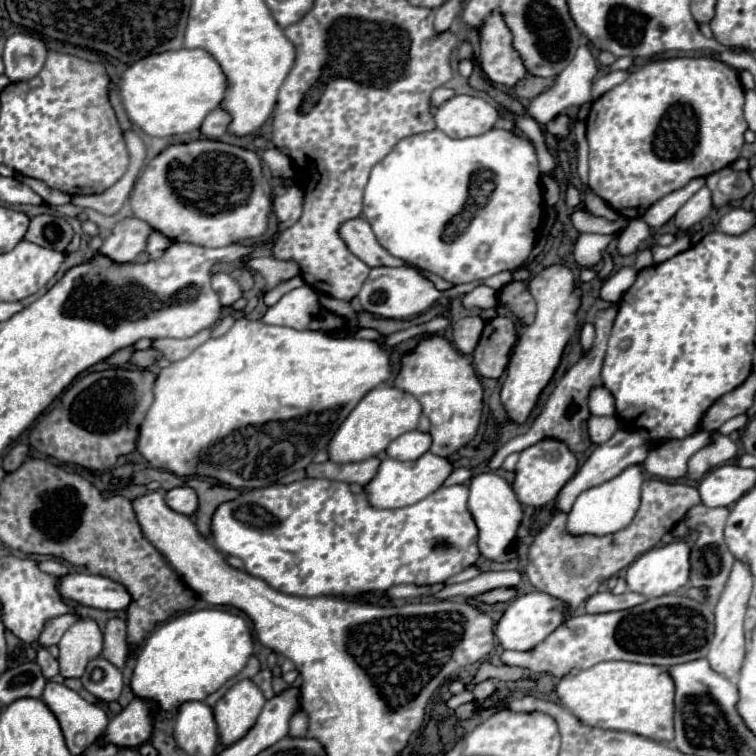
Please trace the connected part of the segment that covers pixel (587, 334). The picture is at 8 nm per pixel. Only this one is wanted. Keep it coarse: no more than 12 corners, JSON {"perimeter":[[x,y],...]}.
{"perimeter":[[591,324],[581,328],[581,346],[587,354],[593,346],[595,328]]}

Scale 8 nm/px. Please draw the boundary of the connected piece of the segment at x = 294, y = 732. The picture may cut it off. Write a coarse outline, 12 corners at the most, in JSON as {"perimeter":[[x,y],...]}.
{"perimeter":[[307,712],[291,718],[291,736],[303,736],[309,726]]}

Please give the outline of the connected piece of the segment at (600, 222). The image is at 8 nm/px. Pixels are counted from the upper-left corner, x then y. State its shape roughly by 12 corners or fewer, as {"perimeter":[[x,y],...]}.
{"perimeter":[[585,208],[571,214],[579,234],[611,234],[627,226],[627,220],[615,222],[595,216]]}

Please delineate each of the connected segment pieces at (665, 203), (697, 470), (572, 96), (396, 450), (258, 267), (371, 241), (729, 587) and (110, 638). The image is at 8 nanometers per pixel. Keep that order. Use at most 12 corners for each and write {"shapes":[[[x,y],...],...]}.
{"shapes":[[[695,178],[681,190],[663,196],[643,216],[661,228],[703,184]],[[717,432],[713,444],[689,460],[687,476],[701,478],[709,468],[739,456],[739,446]],[[581,44],[527,108],[539,124],[591,102],[597,62]],[[405,432],[387,446],[395,460],[417,460],[431,446],[429,434]],[[275,256],[249,258],[249,270],[261,272],[267,288],[299,274],[299,264]],[[361,218],[339,226],[347,248],[367,266],[403,266],[379,246]],[[735,560],[715,606],[707,660],[735,678],[745,658],[743,620],[755,576]],[[111,618],[103,632],[101,656],[125,666],[125,622]]]}

